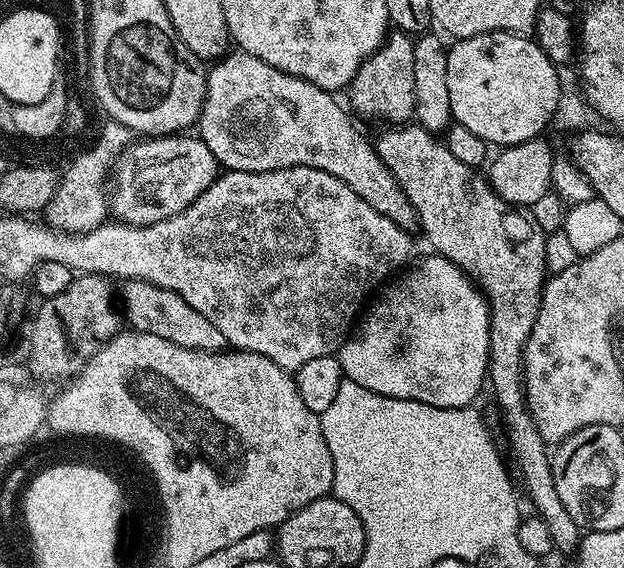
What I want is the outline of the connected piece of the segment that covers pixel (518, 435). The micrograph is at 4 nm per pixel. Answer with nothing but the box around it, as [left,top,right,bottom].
[373,123,581,551]

